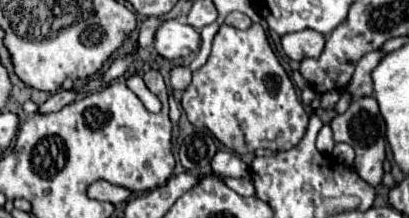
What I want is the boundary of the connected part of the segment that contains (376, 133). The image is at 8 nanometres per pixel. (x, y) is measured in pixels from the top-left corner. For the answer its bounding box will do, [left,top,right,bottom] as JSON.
[331,96,385,186]

